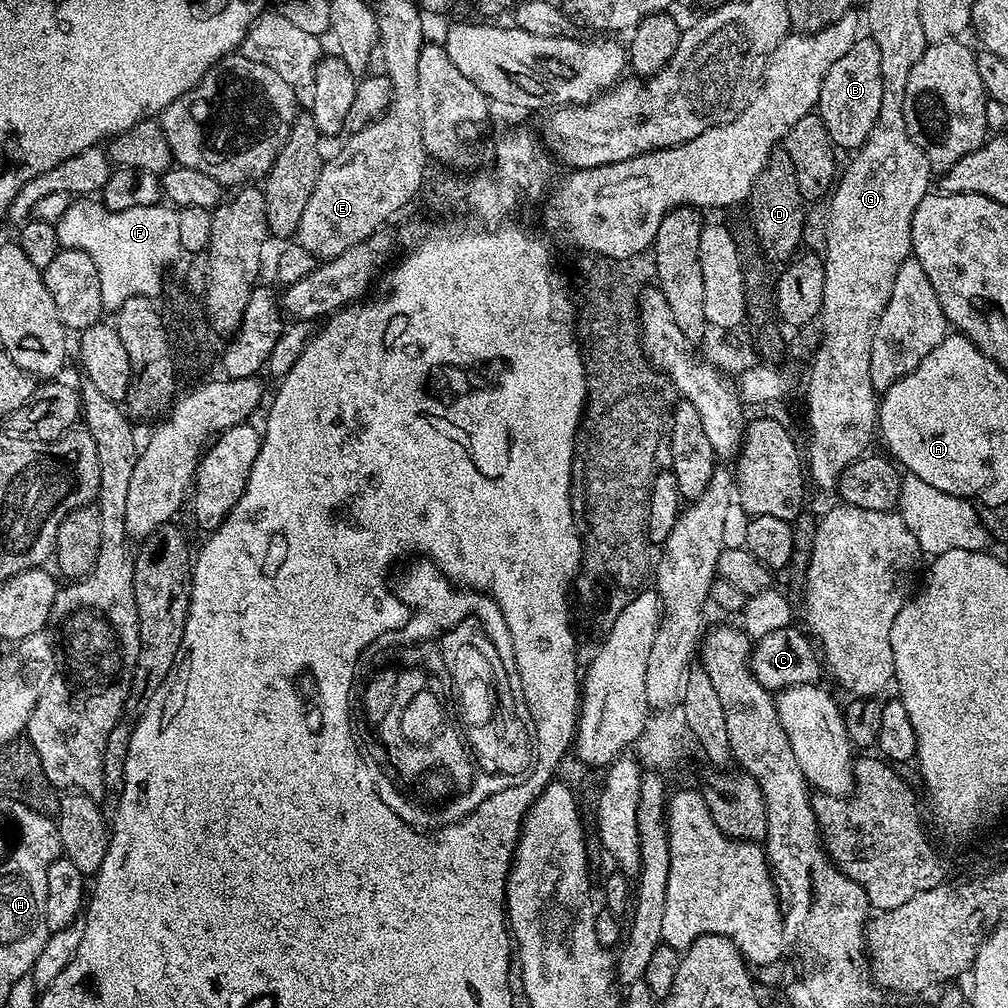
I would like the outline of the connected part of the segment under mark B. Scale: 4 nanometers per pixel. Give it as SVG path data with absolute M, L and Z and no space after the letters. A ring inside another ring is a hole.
M857 38L854 46L830 66L822 82L822 94L818 105L818 115L826 122L833 145L837 149L852 148L859 150L866 142L874 122L878 118L878 109L882 106L882 54L870 38Z

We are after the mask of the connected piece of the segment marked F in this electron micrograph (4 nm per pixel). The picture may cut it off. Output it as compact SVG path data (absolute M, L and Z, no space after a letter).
M92 198L77 199L55 226L61 248L77 248L94 258L102 282L102 306L111 310L132 292L155 291L161 268L176 252L178 211L158 203L112 212L103 203L94 201Z

